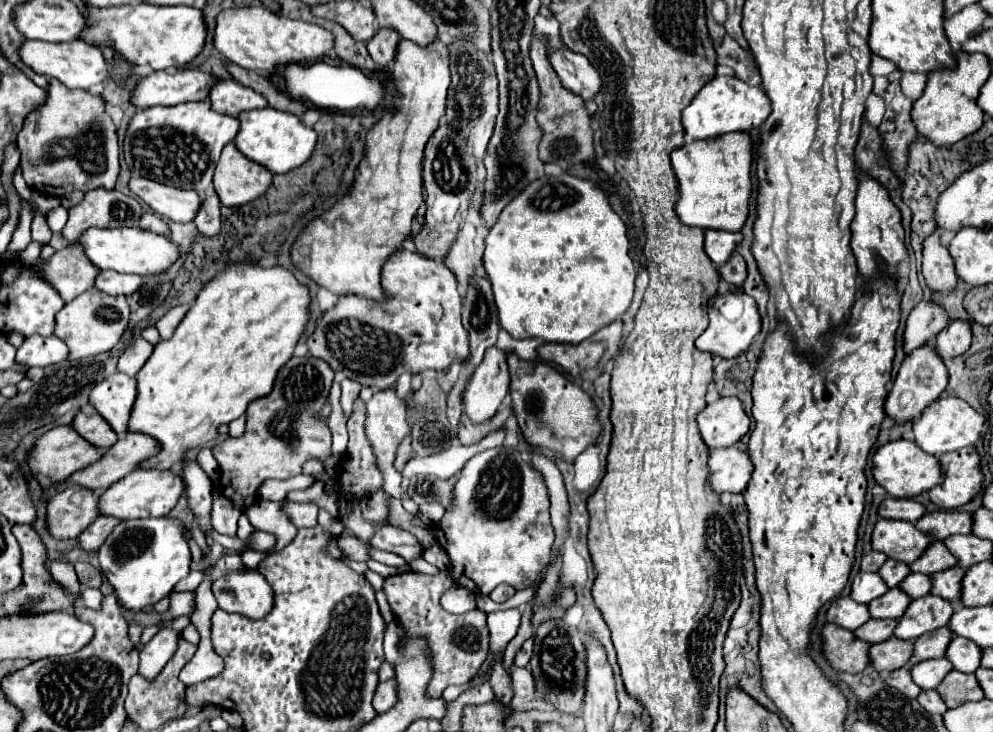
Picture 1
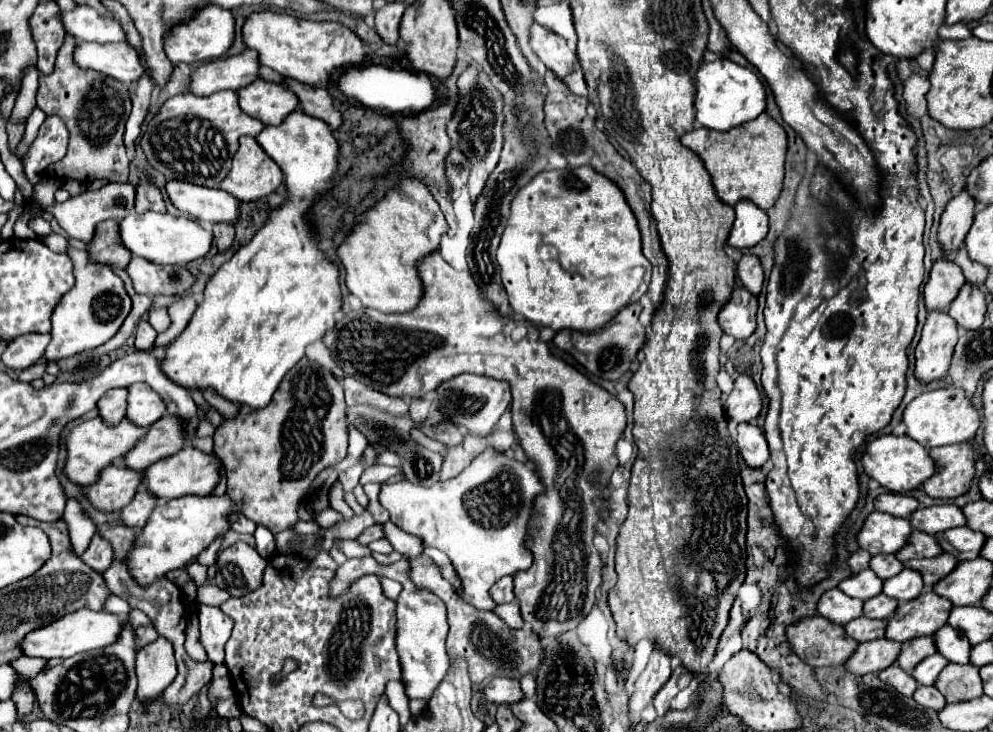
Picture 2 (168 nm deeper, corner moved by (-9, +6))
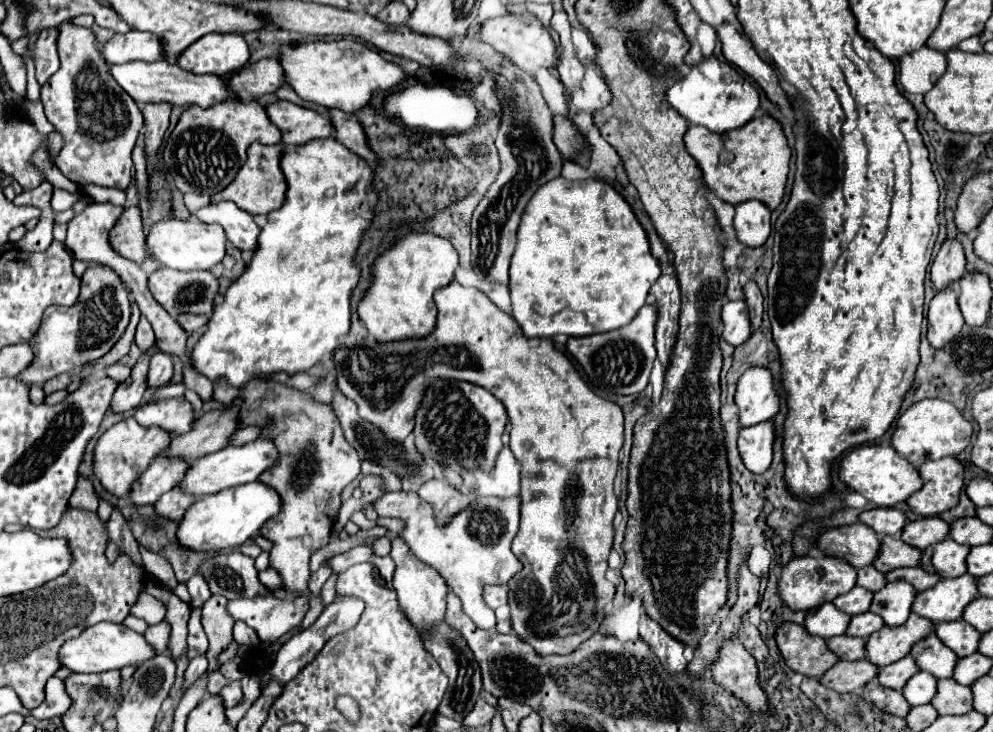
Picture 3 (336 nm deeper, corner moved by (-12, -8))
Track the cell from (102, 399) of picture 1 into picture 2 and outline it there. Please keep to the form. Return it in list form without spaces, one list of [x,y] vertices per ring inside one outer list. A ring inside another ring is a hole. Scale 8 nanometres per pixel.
[[[129,385],[127,401],[129,401],[127,417],[135,425],[145,427],[145,429],[167,413],[165,401],[161,401],[161,397],[157,397],[157,393],[153,393],[153,389],[149,389],[149,385]]]

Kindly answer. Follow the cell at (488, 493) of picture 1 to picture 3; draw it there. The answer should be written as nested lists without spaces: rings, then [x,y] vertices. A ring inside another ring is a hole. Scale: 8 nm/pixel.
[[[416,491],[386,493],[382,499],[374,501],[374,507],[380,517],[396,517],[406,523],[402,539],[410,551],[424,563],[432,565],[446,579],[452,591],[460,597],[462,611],[474,621],[476,627],[494,629],[496,617],[492,617],[492,609],[484,603],[482,591],[486,585],[504,585],[518,571],[522,571],[522,563],[510,551],[512,539],[516,537],[520,525],[518,495],[504,499],[482,495],[476,505],[456,513],[444,527],[436,523],[432,505],[422,501]]]

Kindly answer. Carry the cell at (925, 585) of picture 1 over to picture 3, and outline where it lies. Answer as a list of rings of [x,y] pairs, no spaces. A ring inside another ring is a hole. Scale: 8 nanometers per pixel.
[[[906,581],[888,583],[888,587],[874,593],[870,611],[880,615],[886,625],[902,625],[912,611],[912,601],[916,599],[916,593],[916,587]]]

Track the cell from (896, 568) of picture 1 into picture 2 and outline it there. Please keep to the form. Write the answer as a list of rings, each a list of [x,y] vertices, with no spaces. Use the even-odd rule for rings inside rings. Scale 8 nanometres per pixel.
[[[875,555],[875,557],[871,557],[869,567],[877,573],[879,579],[889,579],[903,569],[901,561],[895,555]]]

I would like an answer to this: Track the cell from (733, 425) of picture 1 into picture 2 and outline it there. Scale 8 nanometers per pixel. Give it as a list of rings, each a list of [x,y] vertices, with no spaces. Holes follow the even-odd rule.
[[[741,375],[735,379],[735,387],[723,405],[731,419],[737,423],[749,423],[761,413],[763,395],[749,375]]]

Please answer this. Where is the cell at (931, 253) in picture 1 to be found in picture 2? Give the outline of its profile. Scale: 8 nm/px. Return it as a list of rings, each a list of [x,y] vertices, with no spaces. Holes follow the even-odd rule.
[[[963,189],[949,201],[939,223],[939,243],[943,251],[953,251],[963,245],[967,229],[973,223],[975,205],[977,203],[973,201],[973,197],[969,197],[967,189]]]

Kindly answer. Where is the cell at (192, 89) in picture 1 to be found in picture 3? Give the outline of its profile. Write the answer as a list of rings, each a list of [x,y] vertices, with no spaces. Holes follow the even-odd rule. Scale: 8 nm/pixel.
[[[260,59],[244,65],[226,83],[240,101],[262,101],[284,83],[284,75],[278,59]]]

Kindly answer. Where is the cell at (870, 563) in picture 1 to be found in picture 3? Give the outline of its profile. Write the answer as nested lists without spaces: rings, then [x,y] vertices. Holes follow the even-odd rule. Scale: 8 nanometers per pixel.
[[[796,557],[792,559],[792,563],[788,563],[782,569],[782,579],[780,579],[780,595],[784,599],[784,603],[788,603],[790,609],[798,611],[798,609],[814,609],[826,601],[832,601],[838,595],[844,595],[846,591],[856,587],[856,577],[858,571],[844,563],[838,561],[834,557]]]

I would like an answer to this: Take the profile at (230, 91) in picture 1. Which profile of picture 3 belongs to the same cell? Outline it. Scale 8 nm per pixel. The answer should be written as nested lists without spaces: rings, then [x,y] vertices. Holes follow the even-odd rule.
[[[274,101],[266,105],[270,121],[282,131],[282,141],[286,145],[302,145],[316,137],[332,135],[332,125],[328,117],[294,105],[290,101]]]

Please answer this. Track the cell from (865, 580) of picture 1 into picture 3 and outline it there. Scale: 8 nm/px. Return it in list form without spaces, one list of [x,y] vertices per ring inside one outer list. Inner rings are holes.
[[[854,587],[852,591],[848,591],[848,593],[840,595],[840,597],[836,597],[832,603],[834,603],[840,611],[844,611],[844,613],[848,613],[848,615],[860,615],[860,613],[866,613],[866,611],[870,609],[872,597],[874,597],[872,591],[868,591],[868,589],[864,589],[864,587]]]

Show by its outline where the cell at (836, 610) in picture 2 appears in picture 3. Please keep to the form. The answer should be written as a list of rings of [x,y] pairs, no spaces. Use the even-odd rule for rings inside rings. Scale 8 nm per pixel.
[[[822,603],[820,607],[812,609],[806,615],[804,627],[808,629],[810,635],[830,639],[830,637],[836,637],[836,635],[844,635],[848,625],[850,625],[850,619],[852,619],[850,615],[844,615],[832,603]]]

